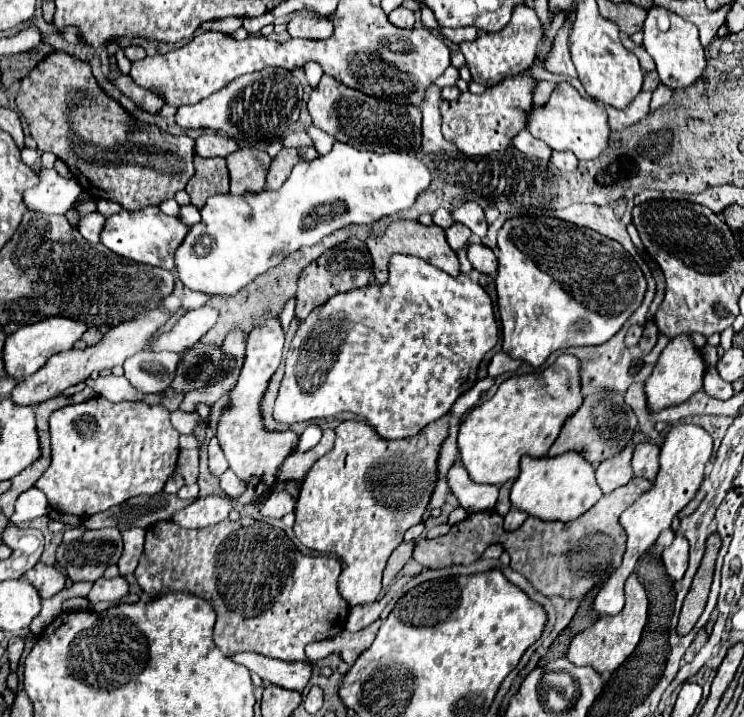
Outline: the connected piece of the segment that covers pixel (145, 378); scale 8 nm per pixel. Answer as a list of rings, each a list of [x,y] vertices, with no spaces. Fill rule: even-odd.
[[[139,351],[137,355],[129,357],[123,363],[125,377],[135,389],[143,393],[161,393],[173,383],[179,359],[181,357],[177,353],[169,351],[163,353]]]

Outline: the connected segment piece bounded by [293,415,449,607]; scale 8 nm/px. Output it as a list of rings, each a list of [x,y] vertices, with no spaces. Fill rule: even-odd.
[[[449,415],[433,421],[423,429],[423,435],[415,435],[405,441],[383,441],[361,421],[343,421],[335,429],[335,445],[329,453],[315,461],[307,477],[301,483],[301,493],[295,505],[295,525],[293,531],[297,539],[311,551],[333,553],[343,563],[345,569],[339,577],[339,593],[353,607],[361,603],[373,603],[381,593],[381,577],[389,555],[397,545],[403,543],[403,535],[409,527],[417,525],[429,503],[429,497],[437,479],[437,455],[443,439],[449,433]],[[423,479],[423,487],[413,487],[415,481]]]

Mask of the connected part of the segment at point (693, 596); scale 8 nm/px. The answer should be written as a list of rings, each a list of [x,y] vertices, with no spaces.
[[[713,533],[705,543],[703,561],[697,569],[697,575],[693,577],[693,583],[691,583],[691,589],[689,589],[687,597],[685,597],[685,603],[683,603],[683,609],[681,609],[681,615],[679,615],[679,623],[677,623],[677,633],[679,635],[687,635],[695,627],[697,619],[701,617],[701,613],[705,609],[719,547],[721,547],[721,539],[719,539],[717,533]]]

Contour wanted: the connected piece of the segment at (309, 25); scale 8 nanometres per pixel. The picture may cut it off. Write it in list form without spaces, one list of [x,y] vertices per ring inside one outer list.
[[[297,13],[289,19],[287,31],[291,37],[305,37],[305,39],[327,39],[333,33],[331,17],[321,19],[321,15]]]

